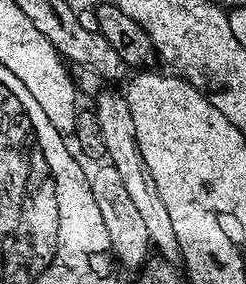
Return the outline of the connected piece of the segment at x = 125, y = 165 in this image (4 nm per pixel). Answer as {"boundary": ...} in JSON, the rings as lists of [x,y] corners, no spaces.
{"boundary":[[[103,89],[97,95],[99,98],[92,103],[96,120],[100,120],[100,133],[104,135],[106,158],[109,165],[114,166],[116,173],[124,179],[126,191],[130,193],[135,207],[140,211],[140,217],[144,219],[144,224],[148,227],[151,247],[154,247],[161,257],[167,258],[170,262],[181,263],[183,259],[180,240],[176,238],[176,231],[172,228],[172,216],[168,216],[164,196],[160,196],[160,188],[156,188],[152,171],[148,168],[148,163],[144,160],[140,146],[137,144],[135,121],[132,120],[128,100],[121,89],[108,89],[112,90],[104,91]]]}

